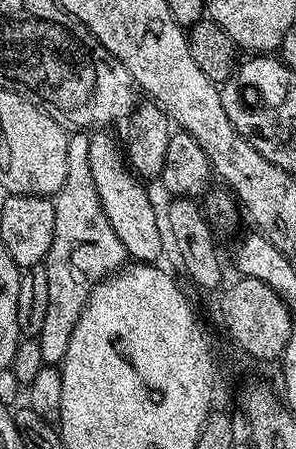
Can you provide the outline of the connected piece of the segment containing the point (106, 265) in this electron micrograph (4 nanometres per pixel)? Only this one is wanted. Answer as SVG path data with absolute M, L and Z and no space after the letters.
M75 131L70 134L65 183L53 197L53 243L49 247L45 262L45 275L49 275L49 308L37 338L44 365L58 366L62 362L65 351L69 351L73 327L77 327L77 319L81 319L81 311L89 295L105 278L124 268L129 257L126 247L118 239L117 232L113 231L101 207L92 168L89 167L90 139L91 133L87 131Z

